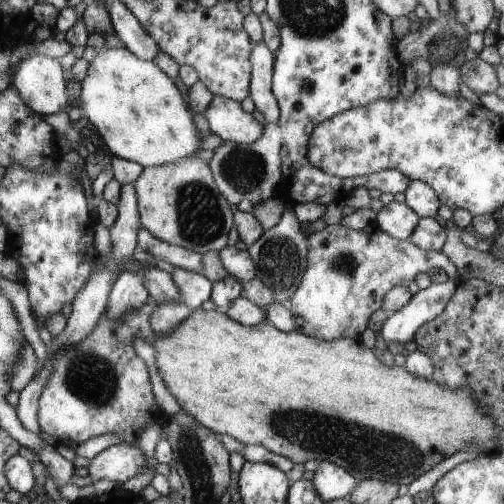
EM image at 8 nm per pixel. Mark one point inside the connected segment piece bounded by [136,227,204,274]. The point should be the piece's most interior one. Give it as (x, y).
(179, 257)

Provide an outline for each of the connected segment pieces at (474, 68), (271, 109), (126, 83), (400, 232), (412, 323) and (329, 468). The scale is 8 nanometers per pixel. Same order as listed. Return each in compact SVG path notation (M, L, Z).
M470 56L460 66L462 82L476 94L496 92L499 86L497 71L494 65L486 63L479 56Z
M256 44L252 53L251 97L255 108L264 116L264 126L278 124L280 112L278 102L272 94L271 84L274 66L274 53L264 44Z
M124 47L104 48L88 62L86 78L80 84L79 106L83 110L83 120L96 127L112 156L137 162L146 168L176 162L198 152L201 138L190 104L186 104L182 92L155 62L140 58Z
M401 198L384 205L375 222L395 239L409 239L418 224L419 216Z
M450 278L447 282L431 283L428 288L420 289L410 304L384 322L381 333L385 342L410 342L418 328L444 312L458 288L458 281Z
M320 462L312 484L316 494L327 503L348 496L357 485L357 481L348 470L330 462Z

